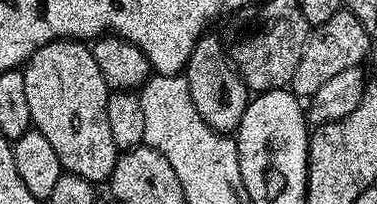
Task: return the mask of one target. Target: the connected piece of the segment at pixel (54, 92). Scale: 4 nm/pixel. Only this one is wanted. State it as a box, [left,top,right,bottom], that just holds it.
[22,38,118,184]

